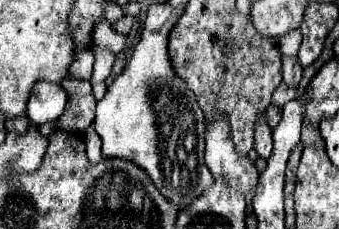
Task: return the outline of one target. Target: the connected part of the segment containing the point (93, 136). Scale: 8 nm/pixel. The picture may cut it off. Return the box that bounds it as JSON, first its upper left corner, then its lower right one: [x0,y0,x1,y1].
[84,126,100,162]

